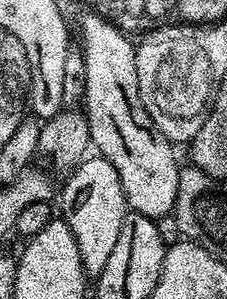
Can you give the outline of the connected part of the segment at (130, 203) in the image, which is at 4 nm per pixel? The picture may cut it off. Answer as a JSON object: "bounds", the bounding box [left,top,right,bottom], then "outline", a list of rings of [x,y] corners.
{"bounds":[80,16,180,222],"outline":[[[106,16],[83,18],[80,47],[86,67],[84,111],[90,127],[90,143],[96,149],[97,155],[112,162],[120,178],[120,186],[124,190],[127,209],[156,222],[161,216],[169,216],[174,211],[176,190],[180,186],[180,163],[178,164],[178,156],[174,153],[175,145],[154,125],[154,119],[150,117],[148,110],[144,110],[144,102],[140,102],[140,86],[136,74],[136,44],[126,36],[127,33],[111,23]]]}

